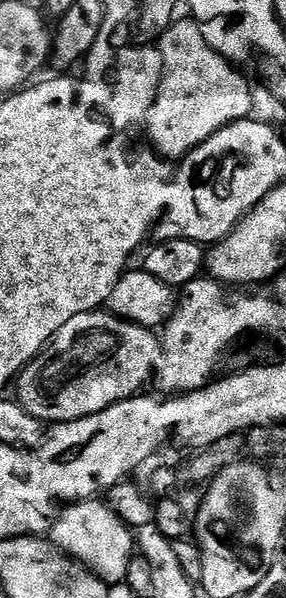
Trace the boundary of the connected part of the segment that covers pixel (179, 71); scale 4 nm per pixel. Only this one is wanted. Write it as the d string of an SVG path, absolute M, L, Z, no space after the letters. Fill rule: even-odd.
M174 20L173 24L160 34L159 50L163 71L156 96L148 106L149 114L145 117L145 129L149 132L149 141L165 159L186 157L192 149L211 139L211 135L215 135L223 127L236 121L246 120L253 109L253 93L249 90L244 75L236 73L233 70L236 68L209 46L207 39L203 39L203 31L196 20L181 20Z

